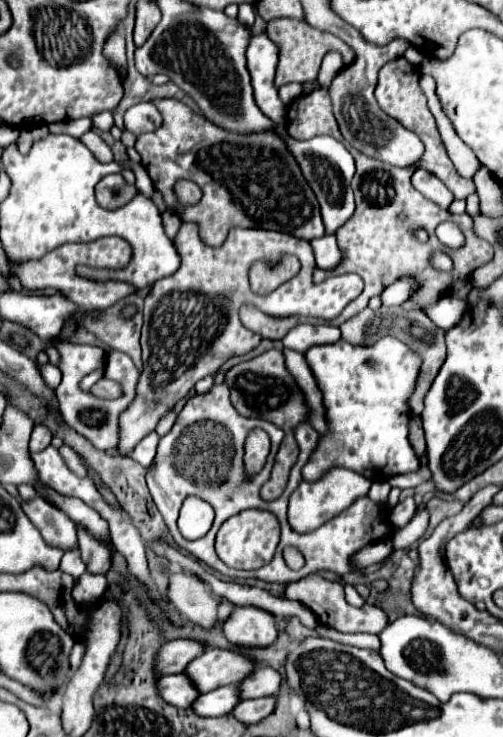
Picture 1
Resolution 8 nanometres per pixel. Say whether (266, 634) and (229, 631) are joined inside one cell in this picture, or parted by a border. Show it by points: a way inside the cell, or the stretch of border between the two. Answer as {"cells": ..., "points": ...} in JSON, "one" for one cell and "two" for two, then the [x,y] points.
{"cells":"one","points":[[259,642]]}

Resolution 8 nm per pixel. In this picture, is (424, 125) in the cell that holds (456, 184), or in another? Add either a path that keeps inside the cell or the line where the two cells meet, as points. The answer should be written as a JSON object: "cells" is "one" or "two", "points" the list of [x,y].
{"cells":"one","points":[[452,178]]}

